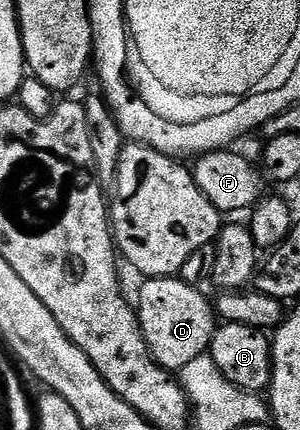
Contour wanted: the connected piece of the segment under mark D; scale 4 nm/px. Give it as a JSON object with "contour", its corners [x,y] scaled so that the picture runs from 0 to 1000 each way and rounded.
{"contour":[[[490,647],[473,658],[457,733],[490,802],[503,809],[503,830],[560,860],[630,851],[643,833],[680,826],[700,812],[723,760],[707,700],[690,700],[653,663],[620,660],[593,647]]]}

